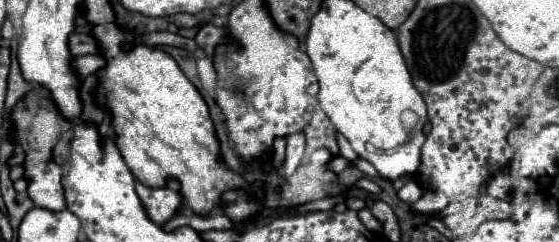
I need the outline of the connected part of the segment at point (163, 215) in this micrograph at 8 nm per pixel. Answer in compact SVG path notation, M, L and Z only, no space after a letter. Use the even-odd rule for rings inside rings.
M136 181L136 193L138 193L148 217L158 225L172 219L182 201L176 181L170 181L162 189L150 189L150 187L144 187L140 181Z

